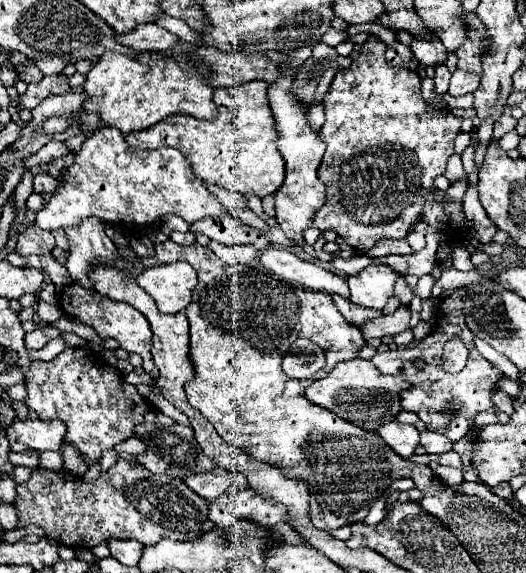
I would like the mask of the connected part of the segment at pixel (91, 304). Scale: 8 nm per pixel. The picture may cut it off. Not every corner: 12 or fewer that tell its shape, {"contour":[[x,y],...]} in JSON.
{"contour":[[70,284],[60,292],[64,314],[100,338],[142,356],[158,378],[152,331],[144,314]]}

